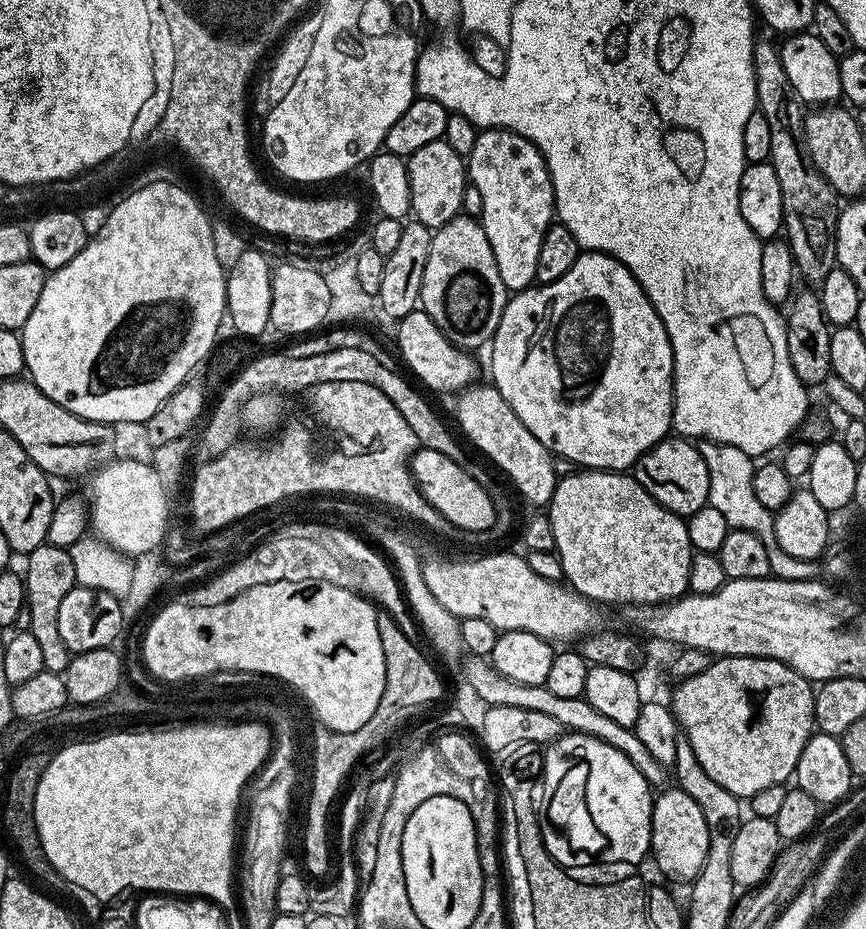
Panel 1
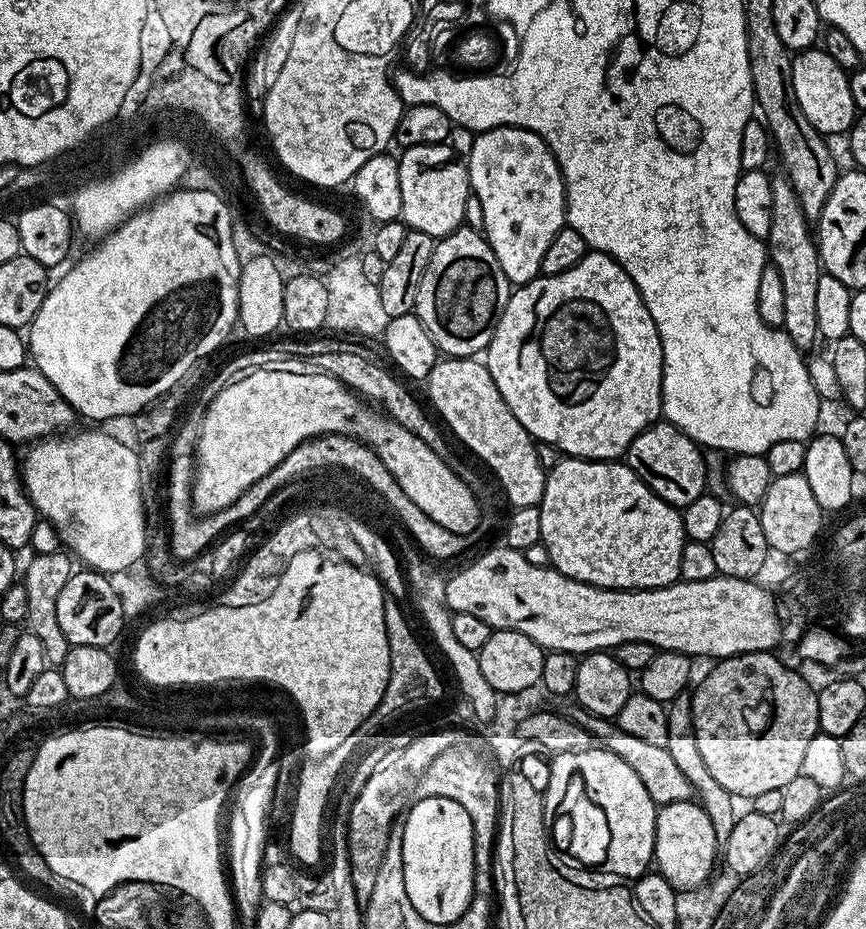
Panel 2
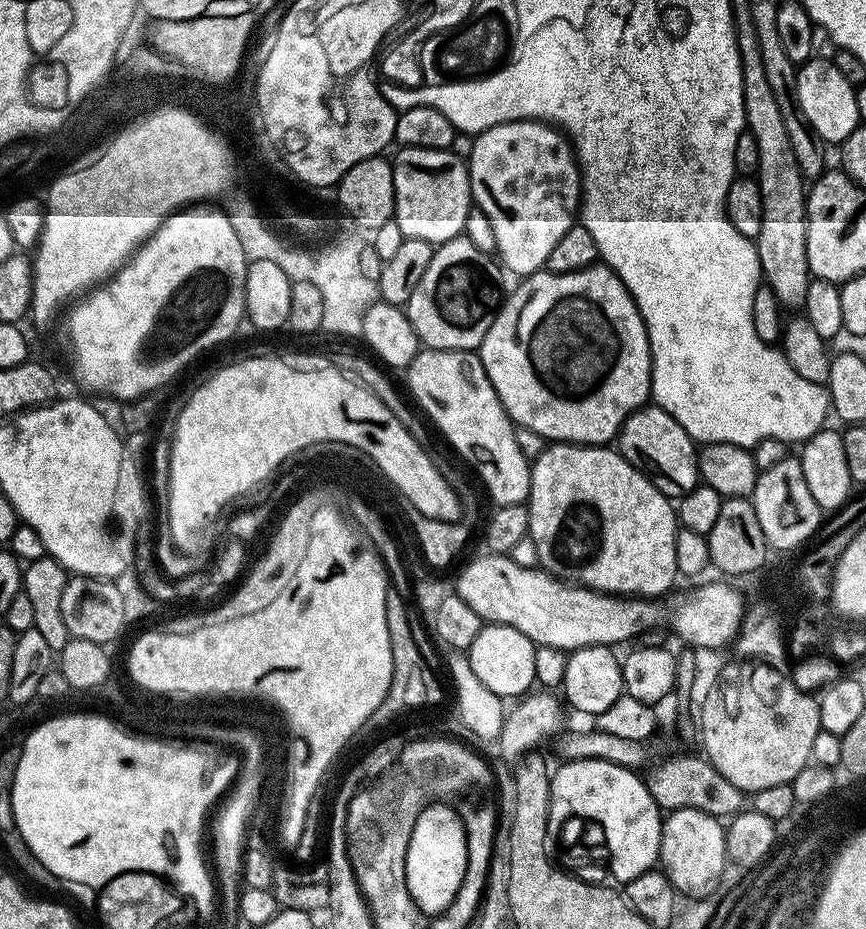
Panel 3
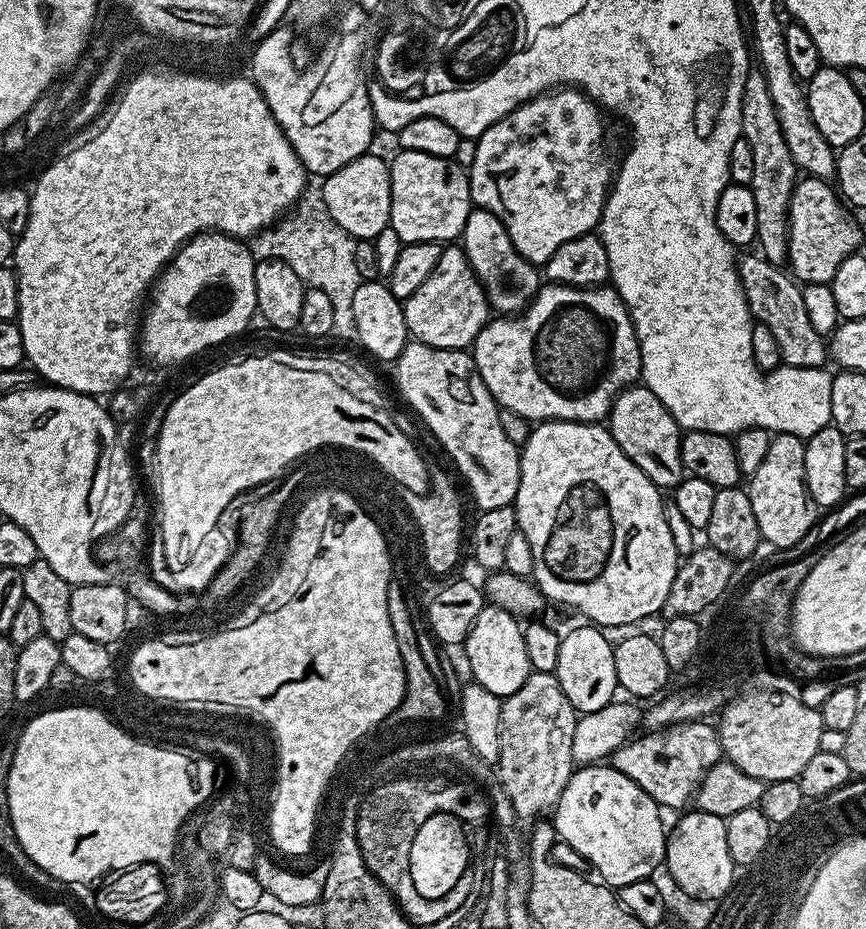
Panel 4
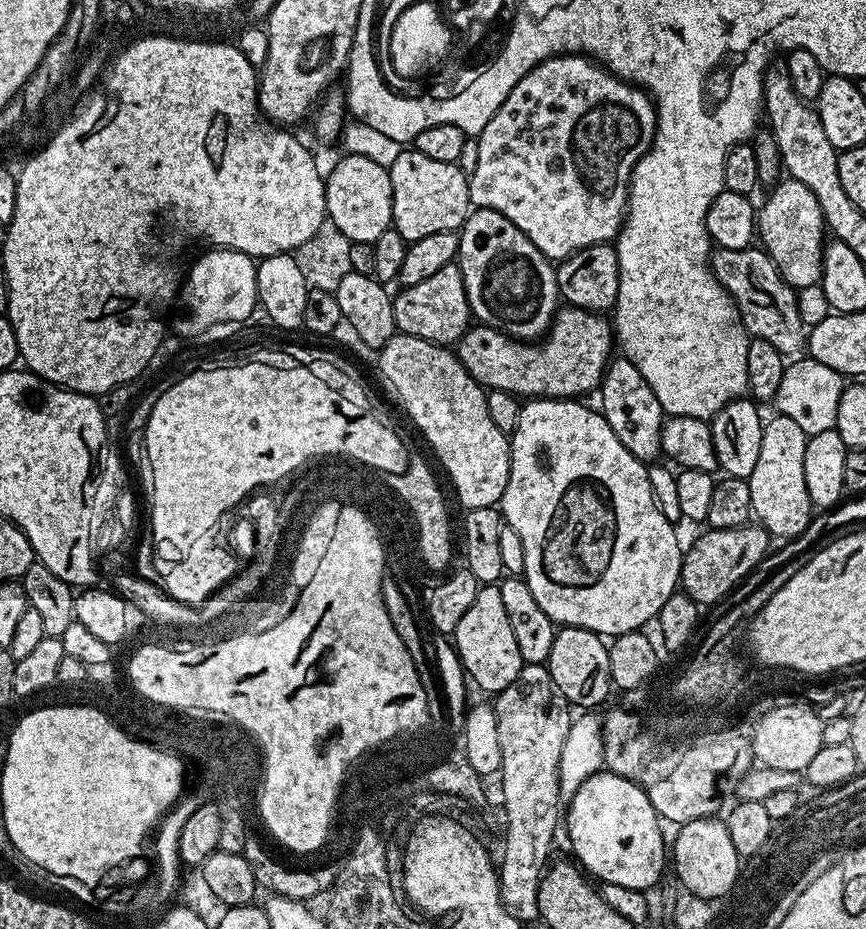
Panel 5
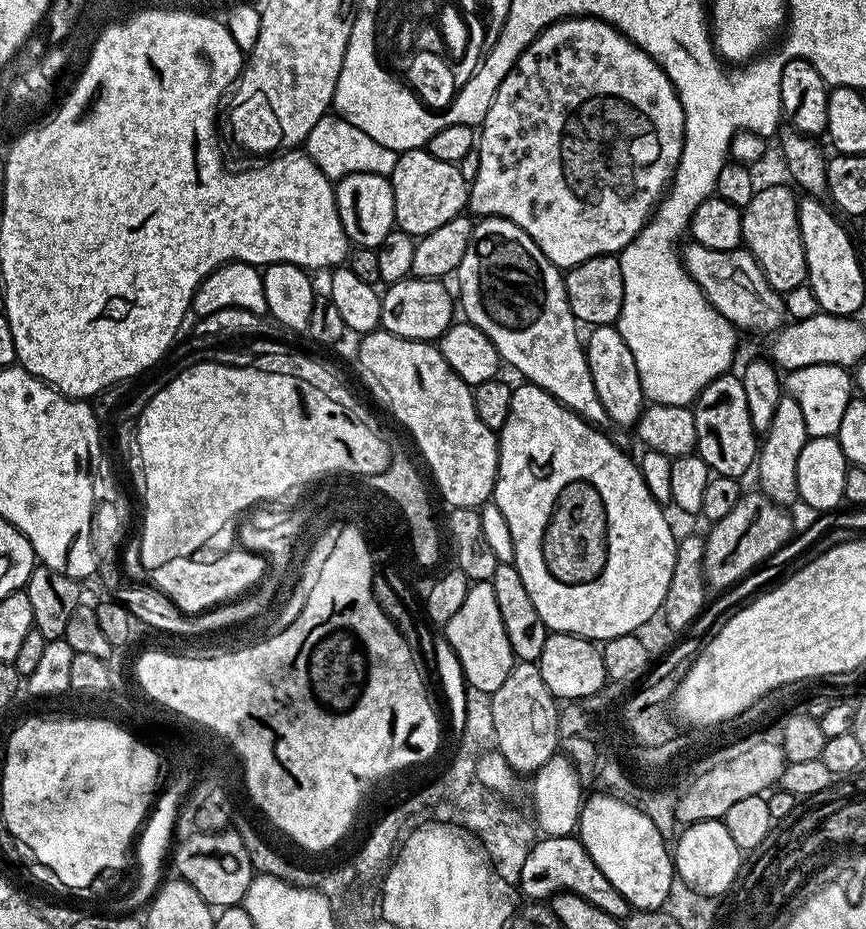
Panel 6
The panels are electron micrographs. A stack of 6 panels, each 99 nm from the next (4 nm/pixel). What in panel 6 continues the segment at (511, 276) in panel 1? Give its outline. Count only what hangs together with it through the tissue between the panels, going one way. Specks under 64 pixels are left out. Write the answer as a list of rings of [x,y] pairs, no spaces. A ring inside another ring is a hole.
[[[569,16],[566,20],[555,20],[550,27],[540,31],[538,38],[534,38],[530,46],[526,46],[510,74],[502,78],[502,86],[498,86],[494,102],[490,102],[490,110],[478,132],[480,161],[477,176],[468,189],[467,211],[476,218],[501,216],[509,219],[537,243],[538,249],[542,250],[542,254],[556,268],[567,270],[578,266],[578,262],[586,262],[586,258],[618,254],[644,229],[675,177],[683,145],[682,102],[670,78],[666,78],[666,74],[650,54],[646,54],[634,42],[626,39],[613,24],[607,24],[605,20],[595,20],[592,16]]]

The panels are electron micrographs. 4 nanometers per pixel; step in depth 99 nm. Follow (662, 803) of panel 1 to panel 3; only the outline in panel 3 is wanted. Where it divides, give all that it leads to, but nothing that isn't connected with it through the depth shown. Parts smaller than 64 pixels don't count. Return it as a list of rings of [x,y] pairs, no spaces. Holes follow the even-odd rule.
[[[683,808],[669,811],[663,817],[658,864],[681,897],[691,900],[711,897],[721,887],[723,868],[729,862],[725,831],[725,825],[717,817],[702,810]]]

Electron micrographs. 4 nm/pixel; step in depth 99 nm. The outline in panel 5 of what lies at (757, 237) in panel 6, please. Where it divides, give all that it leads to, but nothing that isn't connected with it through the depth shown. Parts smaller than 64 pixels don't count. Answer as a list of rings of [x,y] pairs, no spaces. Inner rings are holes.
[[[791,178],[771,185],[769,192],[772,193],[765,198],[764,205],[759,205],[756,217],[759,243],[781,277],[795,290],[820,283],[826,229],[822,210],[818,210],[818,200],[802,186],[802,182]]]

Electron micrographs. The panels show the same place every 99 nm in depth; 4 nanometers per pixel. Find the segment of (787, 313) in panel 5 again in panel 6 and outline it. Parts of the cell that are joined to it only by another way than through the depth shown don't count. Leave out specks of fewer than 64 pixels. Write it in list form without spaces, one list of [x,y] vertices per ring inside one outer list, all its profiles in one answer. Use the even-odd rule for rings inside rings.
[[[690,240],[681,247],[681,260],[690,276],[698,282],[707,300],[734,328],[774,334],[784,326],[786,313],[783,295],[773,290],[757,260],[746,248],[741,246],[734,250],[710,250]]]

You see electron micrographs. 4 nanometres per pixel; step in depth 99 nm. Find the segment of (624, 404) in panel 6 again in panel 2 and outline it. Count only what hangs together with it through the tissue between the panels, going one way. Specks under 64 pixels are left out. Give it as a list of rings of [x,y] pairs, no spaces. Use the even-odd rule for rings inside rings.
[[[657,422],[646,430],[642,430],[642,434],[638,434],[638,438],[634,438],[634,442],[630,442],[626,453],[626,463],[629,468],[634,470],[634,474],[638,474],[638,478],[642,478],[642,482],[646,482],[646,486],[651,492],[658,494],[658,498],[662,498],[673,508],[682,510],[686,506],[690,506],[690,502],[694,502],[694,498],[705,495],[705,457],[701,445],[689,438],[681,428],[676,428],[667,422]]]

